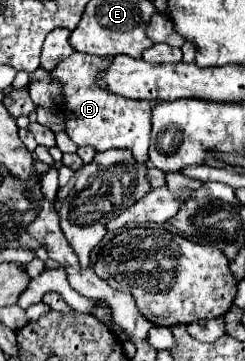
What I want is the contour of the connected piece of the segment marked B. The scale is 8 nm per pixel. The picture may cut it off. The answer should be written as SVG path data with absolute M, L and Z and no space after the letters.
M72 53L68 59L60 61L50 75L60 81L62 97L64 97L64 121L66 133L78 145L90 145L96 151L106 149L130 149L134 159L140 165L148 163L148 147L150 147L150 101L130 101L124 97L116 97L106 89L100 89L96 83L98 75L108 71L110 59L104 57L88 57L84 53Z

